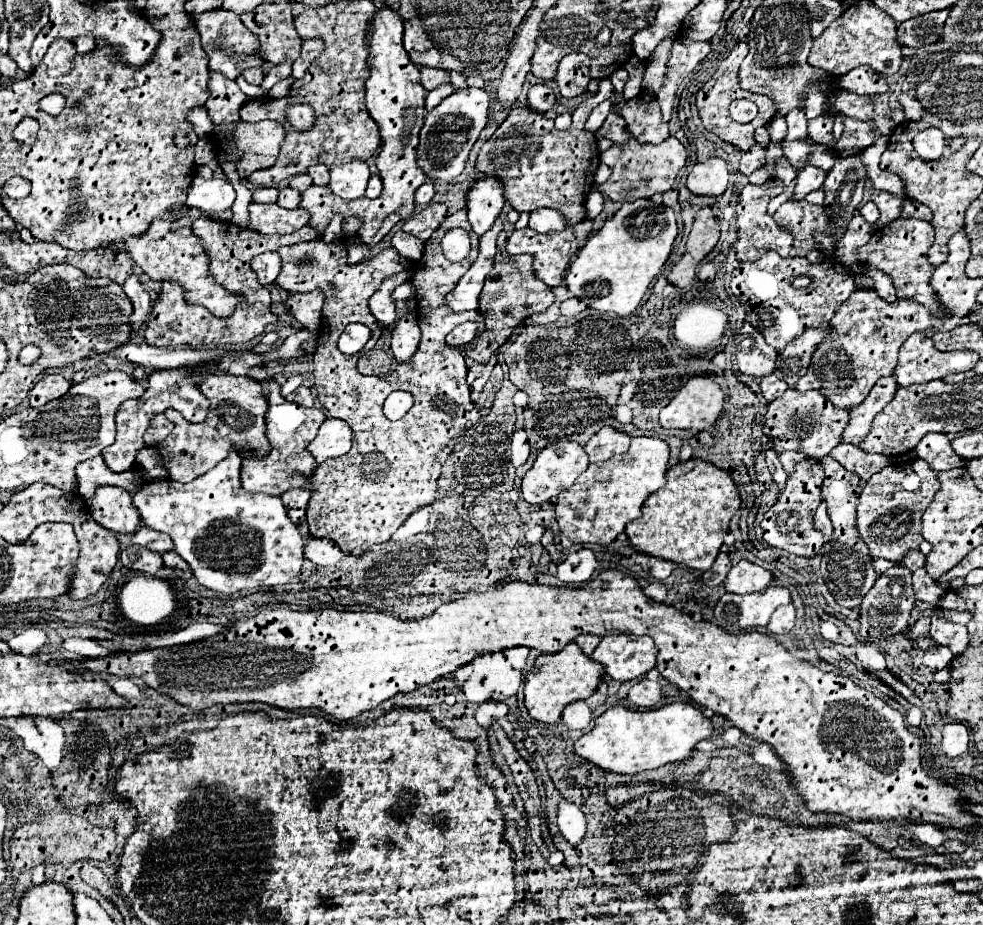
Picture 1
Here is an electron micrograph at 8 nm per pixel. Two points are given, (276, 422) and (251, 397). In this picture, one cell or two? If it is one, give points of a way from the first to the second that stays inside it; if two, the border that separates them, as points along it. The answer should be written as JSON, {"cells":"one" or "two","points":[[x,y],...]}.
{"cells":"two","points":[[242,456],[257,454],[260,457],[267,458],[269,455],[271,445],[266,437],[267,427],[265,422],[269,406]]}

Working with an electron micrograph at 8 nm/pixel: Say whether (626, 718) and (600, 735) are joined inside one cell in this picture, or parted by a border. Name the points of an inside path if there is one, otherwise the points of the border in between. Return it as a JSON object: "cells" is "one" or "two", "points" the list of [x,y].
{"cells":"one","points":[[600,734]]}

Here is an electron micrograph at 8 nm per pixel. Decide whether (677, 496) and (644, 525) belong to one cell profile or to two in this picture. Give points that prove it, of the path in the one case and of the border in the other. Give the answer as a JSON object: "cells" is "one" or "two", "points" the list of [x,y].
{"cells":"one","points":[[661,513]]}

